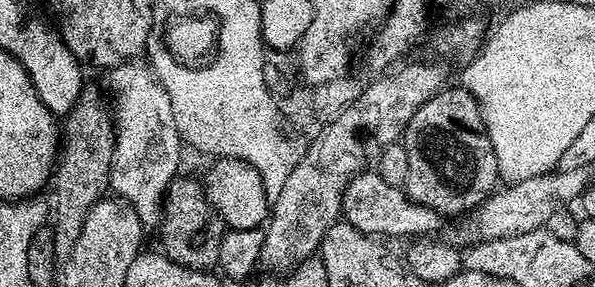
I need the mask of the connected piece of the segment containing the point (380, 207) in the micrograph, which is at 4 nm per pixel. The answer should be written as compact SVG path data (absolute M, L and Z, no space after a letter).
M366 169L354 176L343 188L341 214L343 220L361 233L377 237L426 237L439 229L441 214L434 209L416 204L402 187L389 185L375 170Z

